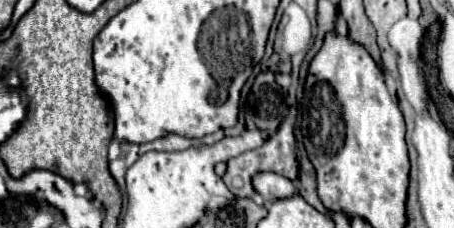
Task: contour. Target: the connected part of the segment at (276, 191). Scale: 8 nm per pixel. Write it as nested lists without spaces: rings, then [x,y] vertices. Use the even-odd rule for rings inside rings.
[[[257,172],[251,178],[251,184],[253,184],[255,192],[259,192],[263,196],[263,200],[269,200],[269,202],[295,194],[293,182],[275,172]]]

